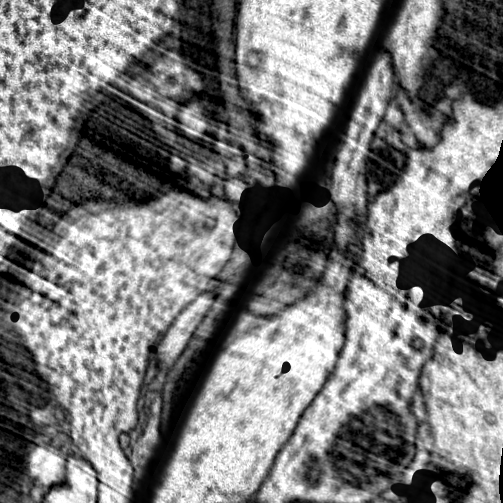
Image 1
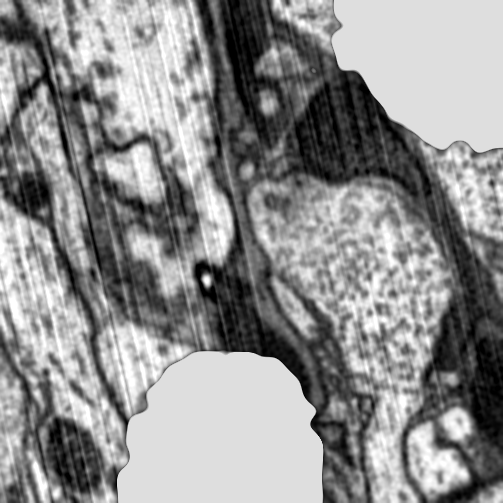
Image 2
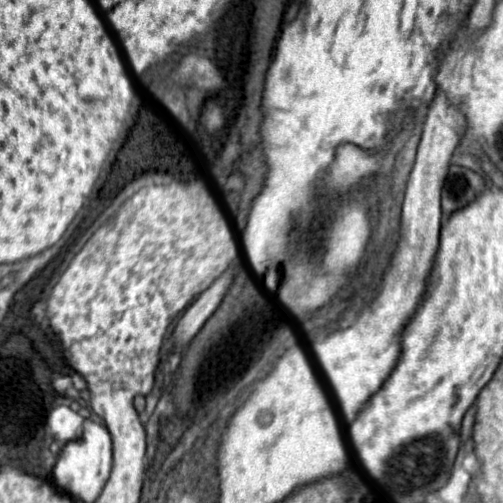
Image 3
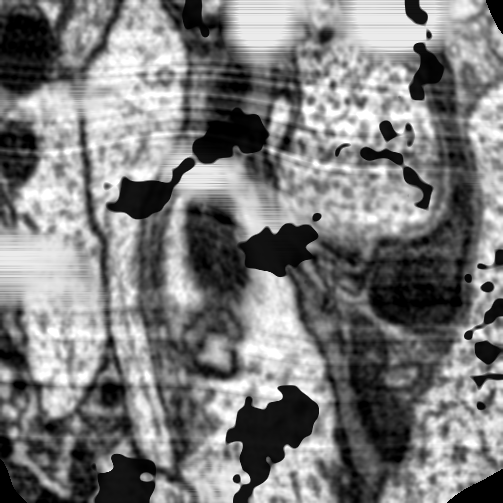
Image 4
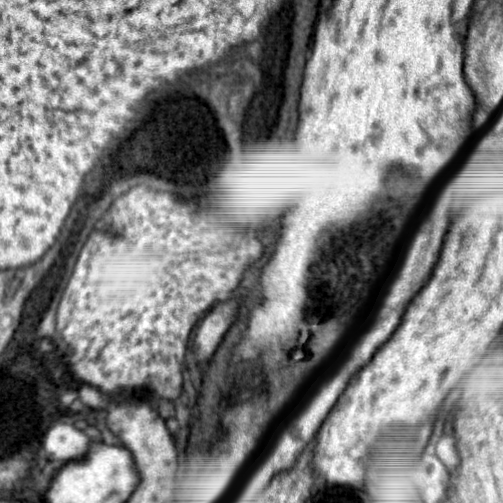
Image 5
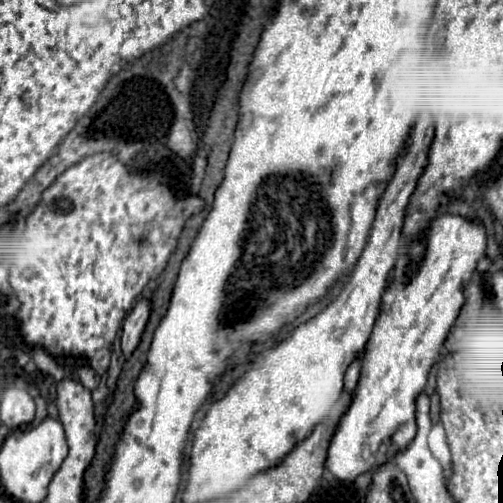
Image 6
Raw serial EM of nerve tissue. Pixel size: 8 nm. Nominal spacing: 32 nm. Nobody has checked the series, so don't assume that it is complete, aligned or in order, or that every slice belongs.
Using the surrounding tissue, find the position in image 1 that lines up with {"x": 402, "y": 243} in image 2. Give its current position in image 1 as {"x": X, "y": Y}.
{"x": 64, "y": 274}

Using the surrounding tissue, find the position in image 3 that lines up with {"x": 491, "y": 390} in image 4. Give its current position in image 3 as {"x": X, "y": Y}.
{"x": 136, "y": 6}

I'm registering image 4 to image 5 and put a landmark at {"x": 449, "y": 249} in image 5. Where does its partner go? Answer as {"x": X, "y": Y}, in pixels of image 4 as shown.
{"x": 100, "y": 310}

